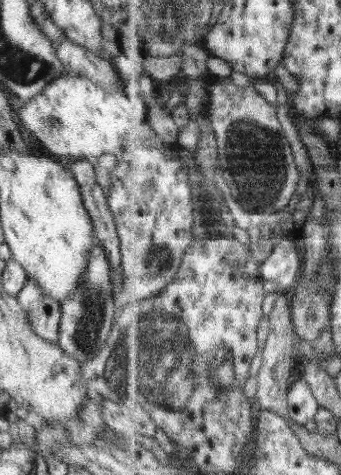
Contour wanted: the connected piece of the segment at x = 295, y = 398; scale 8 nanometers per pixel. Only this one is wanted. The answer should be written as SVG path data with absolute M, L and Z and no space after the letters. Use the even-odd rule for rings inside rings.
M298 380L292 385L289 393L290 409L292 409L292 420L306 423L316 419L316 415L320 413L322 404L308 380Z

